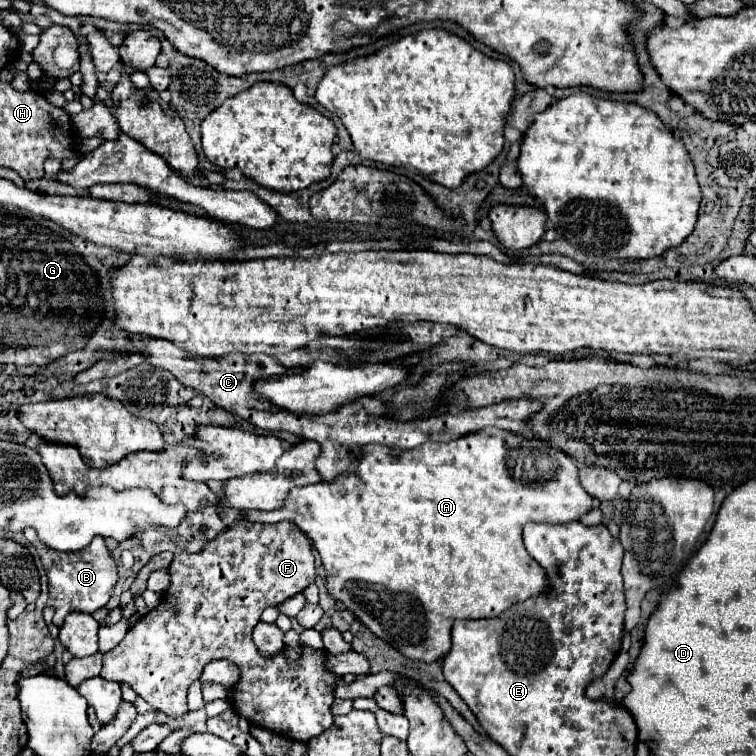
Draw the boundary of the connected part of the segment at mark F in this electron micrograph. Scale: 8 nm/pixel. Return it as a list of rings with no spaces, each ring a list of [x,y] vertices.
[[[292,522],[234,524],[218,538],[208,542],[204,550],[193,554],[176,554],[168,574],[170,586],[162,594],[158,608],[142,616],[128,630],[124,640],[114,650],[104,654],[104,666],[100,672],[104,680],[126,682],[152,708],[168,716],[182,716],[186,714],[186,690],[190,688],[192,680],[202,674],[202,668],[210,660],[224,658],[240,666],[240,680],[230,688],[230,708],[238,716],[244,716],[252,726],[264,726],[278,736],[308,742],[332,724],[330,706],[334,702],[332,682],[336,682],[336,676],[324,670],[324,658],[328,656],[326,650],[298,644],[294,648],[284,646],[278,654],[262,656],[252,642],[252,628],[258,624],[264,608],[282,604],[314,582],[312,544],[298,530],[298,526]]]

